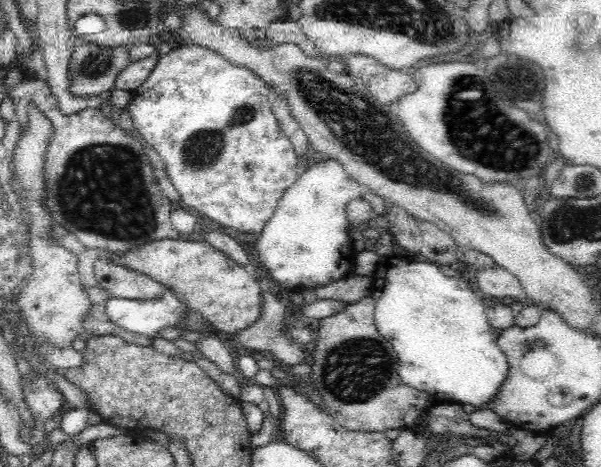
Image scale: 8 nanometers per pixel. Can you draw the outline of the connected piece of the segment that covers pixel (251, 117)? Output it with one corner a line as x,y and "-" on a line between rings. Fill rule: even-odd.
179,44
159,58
128,106
136,132
166,164
168,178
180,193
177,205
190,206
226,230
246,232
252,238
260,236
282,194
298,178
298,158
271,112
269,89
248,67
236,66
200,45

